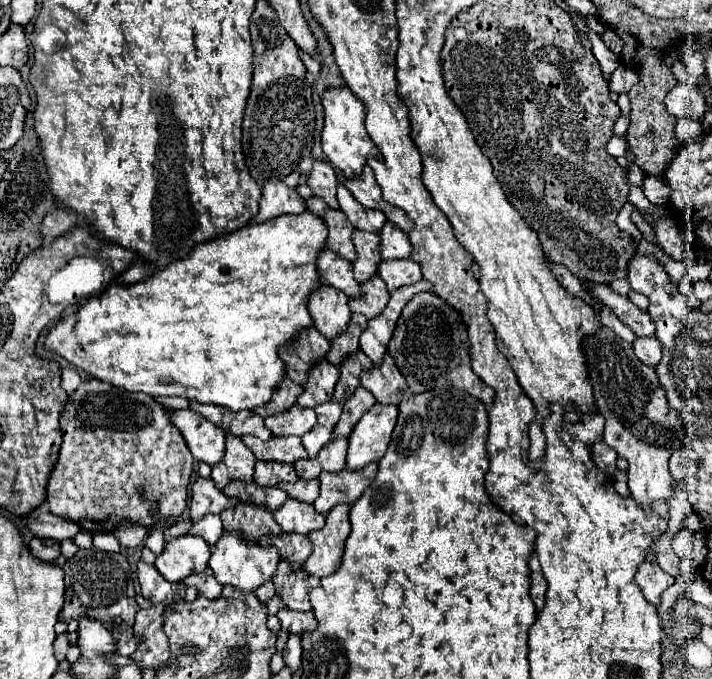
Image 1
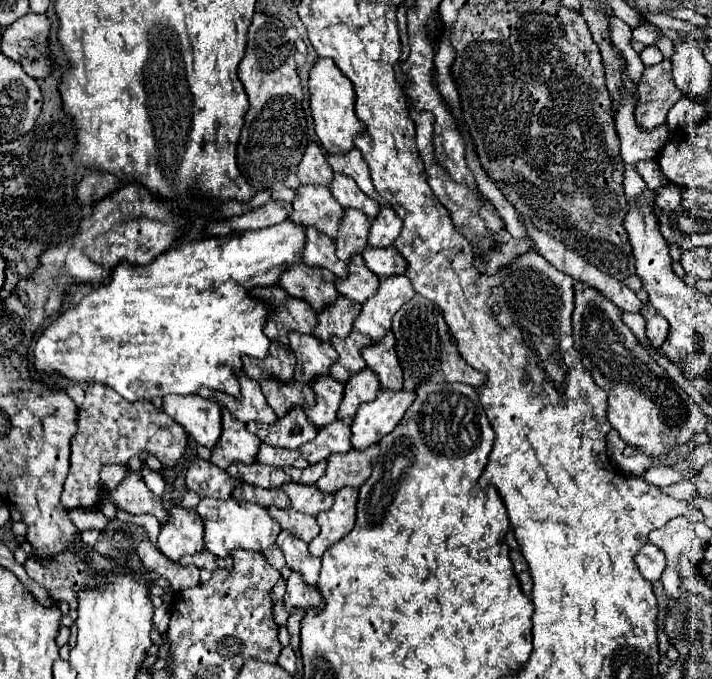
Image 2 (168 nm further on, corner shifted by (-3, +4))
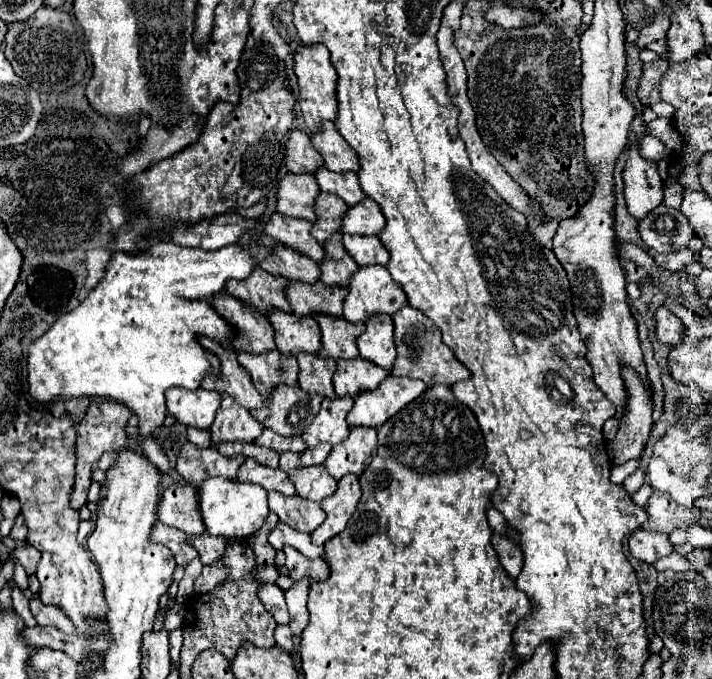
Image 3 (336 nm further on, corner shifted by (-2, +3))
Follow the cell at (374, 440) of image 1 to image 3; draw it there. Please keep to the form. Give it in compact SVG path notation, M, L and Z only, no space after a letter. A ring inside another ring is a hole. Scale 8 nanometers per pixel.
M388 375L378 385L378 389L364 391L354 399L354 407L348 413L348 425L378 429L402 407L420 397L426 391L426 387L428 385L420 379Z

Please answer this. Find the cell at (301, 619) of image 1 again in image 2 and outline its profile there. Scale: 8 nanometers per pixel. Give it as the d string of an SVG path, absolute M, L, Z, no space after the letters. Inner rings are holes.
M291 572L291 576L287 578L287 592L285 592L285 608L287 612L291 612L291 608L323 608L323 596L319 592L317 586L309 586L301 572Z

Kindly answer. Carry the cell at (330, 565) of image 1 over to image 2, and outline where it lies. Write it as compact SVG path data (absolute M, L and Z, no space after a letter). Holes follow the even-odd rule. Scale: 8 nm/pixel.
M345 486L335 492L335 502L329 510L317 516L321 532L309 542L309 552L313 556L323 556L323 552L347 536L355 526L355 504L357 504L357 490Z

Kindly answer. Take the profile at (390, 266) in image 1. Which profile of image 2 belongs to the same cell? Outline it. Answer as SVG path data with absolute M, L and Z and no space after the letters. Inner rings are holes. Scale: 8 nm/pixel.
M365 248L361 252L367 268L375 272L377 276L393 276L393 274L403 274L407 264L401 260L401 254L395 248Z

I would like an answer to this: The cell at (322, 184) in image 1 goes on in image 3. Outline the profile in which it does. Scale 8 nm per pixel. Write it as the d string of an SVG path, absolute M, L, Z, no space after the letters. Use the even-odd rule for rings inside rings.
M292 131L286 145L286 167L292 173L314 175L324 165L324 159L310 143L310 137L302 131Z

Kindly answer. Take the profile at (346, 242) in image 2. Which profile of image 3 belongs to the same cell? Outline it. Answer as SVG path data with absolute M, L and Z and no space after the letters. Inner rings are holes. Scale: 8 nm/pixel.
M328 193L318 195L316 199L318 221L312 227L312 235L320 245L324 245L324 241L328 241L332 235L342 231L344 213L348 213L348 205L340 197Z

